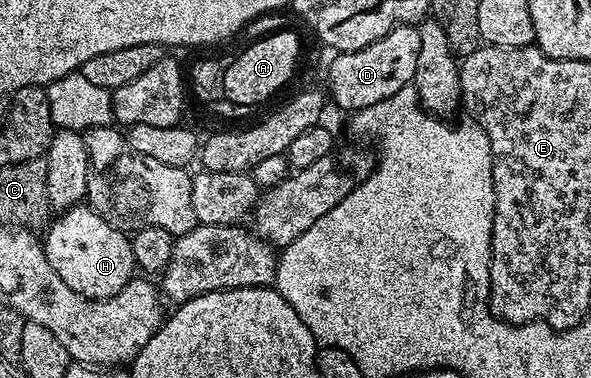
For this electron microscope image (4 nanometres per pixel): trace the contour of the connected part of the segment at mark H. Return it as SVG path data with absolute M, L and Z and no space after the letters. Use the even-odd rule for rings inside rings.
M85 203L64 210L58 217L61 218L44 230L43 244L51 267L55 267L55 275L59 275L71 291L93 301L102 301L115 296L127 282L133 280L133 242L122 230L104 221Z

